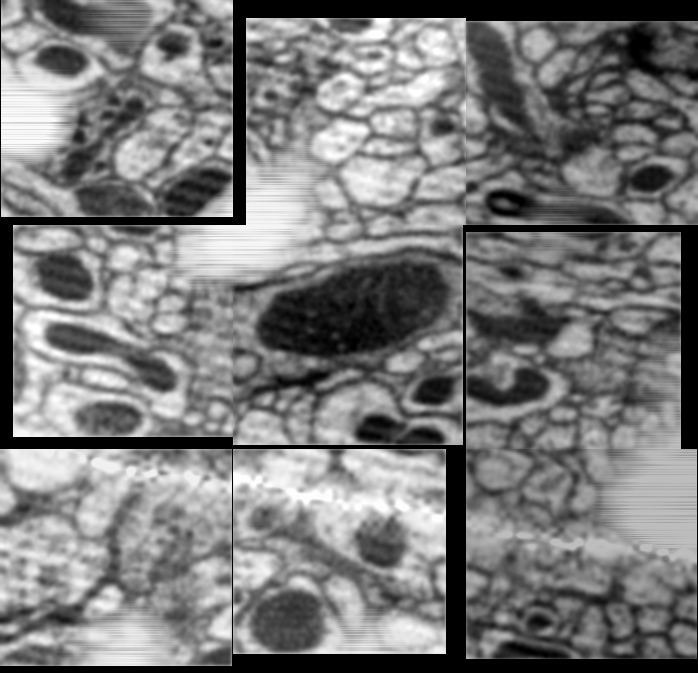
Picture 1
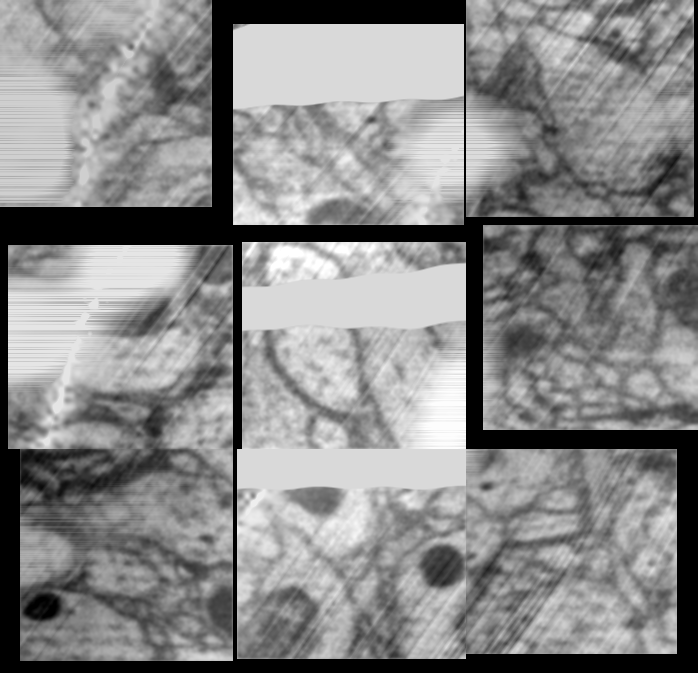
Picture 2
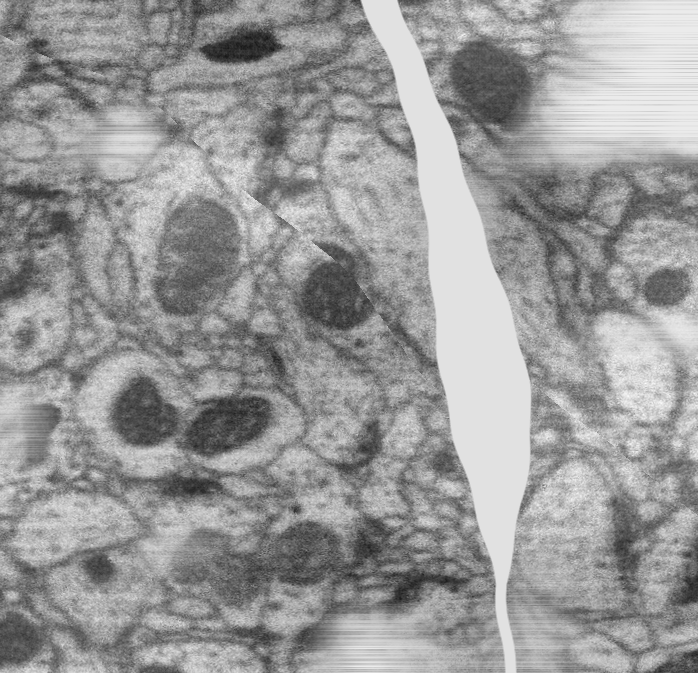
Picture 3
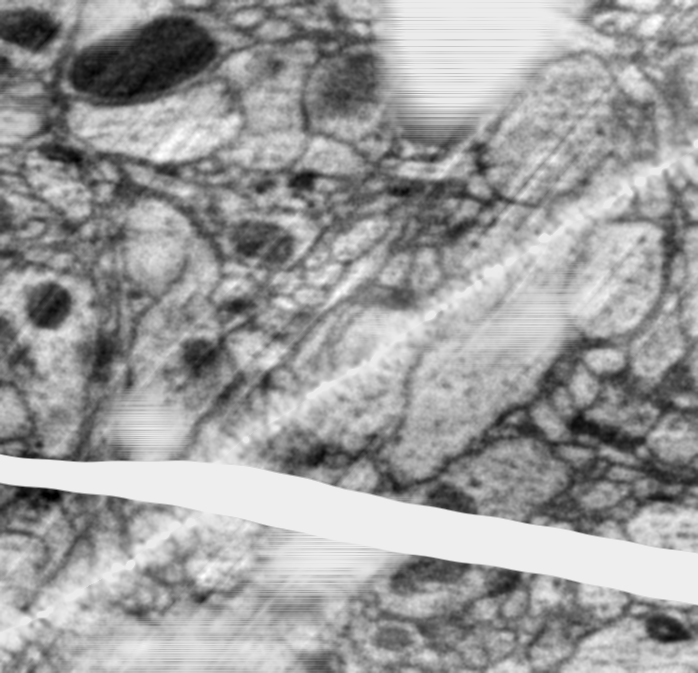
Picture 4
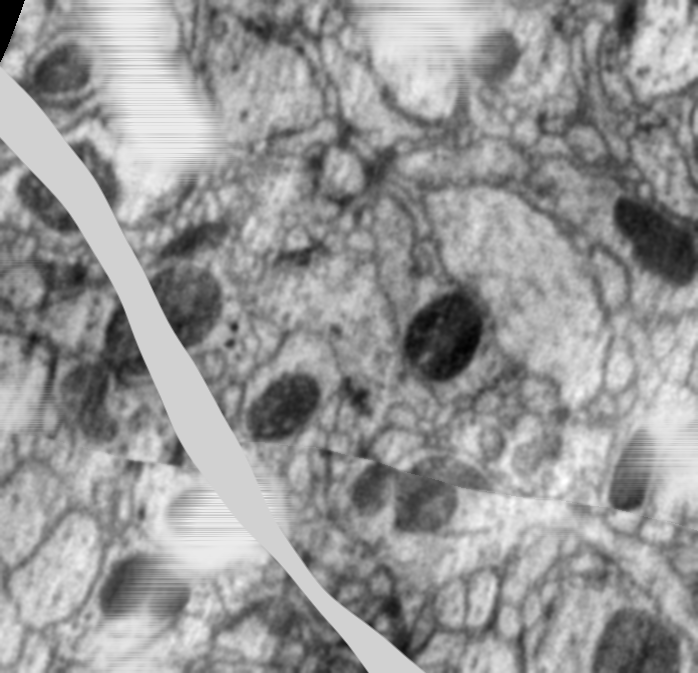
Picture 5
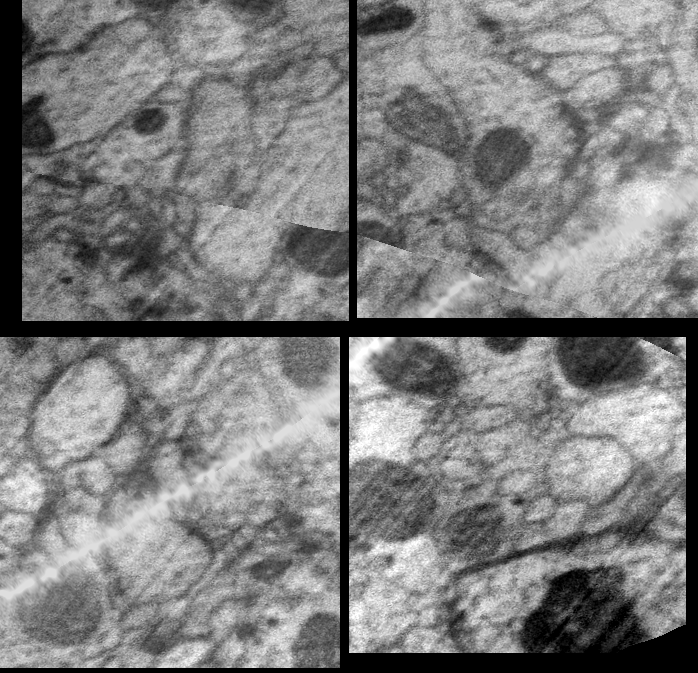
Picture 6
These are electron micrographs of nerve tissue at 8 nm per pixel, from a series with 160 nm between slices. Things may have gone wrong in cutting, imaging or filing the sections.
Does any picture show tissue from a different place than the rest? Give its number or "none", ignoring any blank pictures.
1

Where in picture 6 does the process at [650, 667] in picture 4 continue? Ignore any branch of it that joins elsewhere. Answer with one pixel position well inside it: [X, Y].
[84, 94]

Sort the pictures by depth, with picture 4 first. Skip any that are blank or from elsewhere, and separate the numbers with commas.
4, 2, 3, 5, 6

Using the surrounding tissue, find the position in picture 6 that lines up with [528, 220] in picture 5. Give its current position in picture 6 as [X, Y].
[198, 236]

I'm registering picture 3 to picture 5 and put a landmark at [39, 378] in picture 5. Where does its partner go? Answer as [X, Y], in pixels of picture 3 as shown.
[219, 642]

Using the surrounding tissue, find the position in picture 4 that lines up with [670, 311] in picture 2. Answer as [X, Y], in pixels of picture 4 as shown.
[287, 83]

